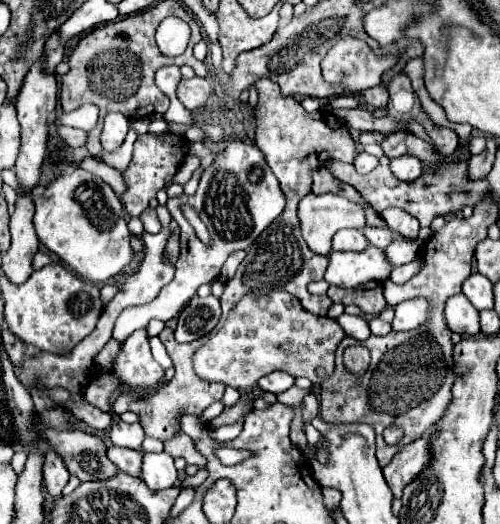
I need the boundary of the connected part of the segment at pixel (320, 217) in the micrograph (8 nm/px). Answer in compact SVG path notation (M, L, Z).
M309 192L299 202L299 222L301 222L301 230L303 230L303 240L307 242L307 246L315 254L327 256L331 252L333 234L343 228L363 228L365 214L363 214L361 206L357 206L355 202L349 202L343 196L337 196L337 194L319 194L317 196L317 194Z

